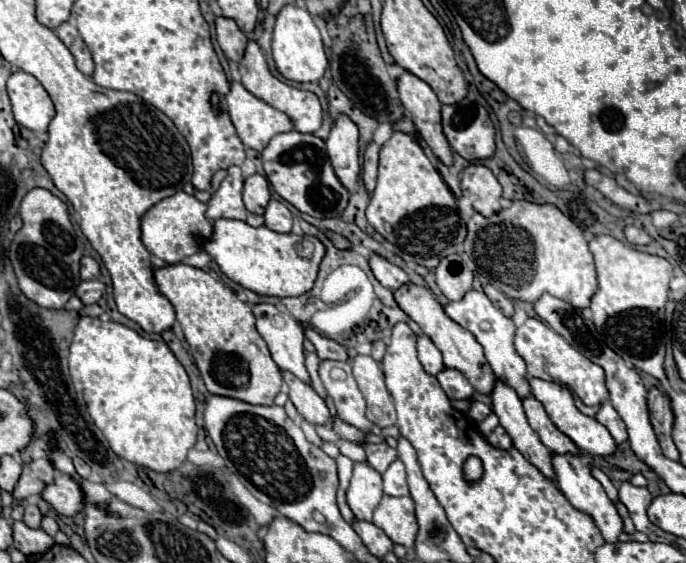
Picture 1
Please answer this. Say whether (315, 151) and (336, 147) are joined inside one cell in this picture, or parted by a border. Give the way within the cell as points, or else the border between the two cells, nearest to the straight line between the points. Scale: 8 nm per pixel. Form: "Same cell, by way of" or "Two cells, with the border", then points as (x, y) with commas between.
Two cells, with the border (326, 141), (327, 154), (337, 178), (341, 180), (341, 184), (345, 188), (352, 192)

